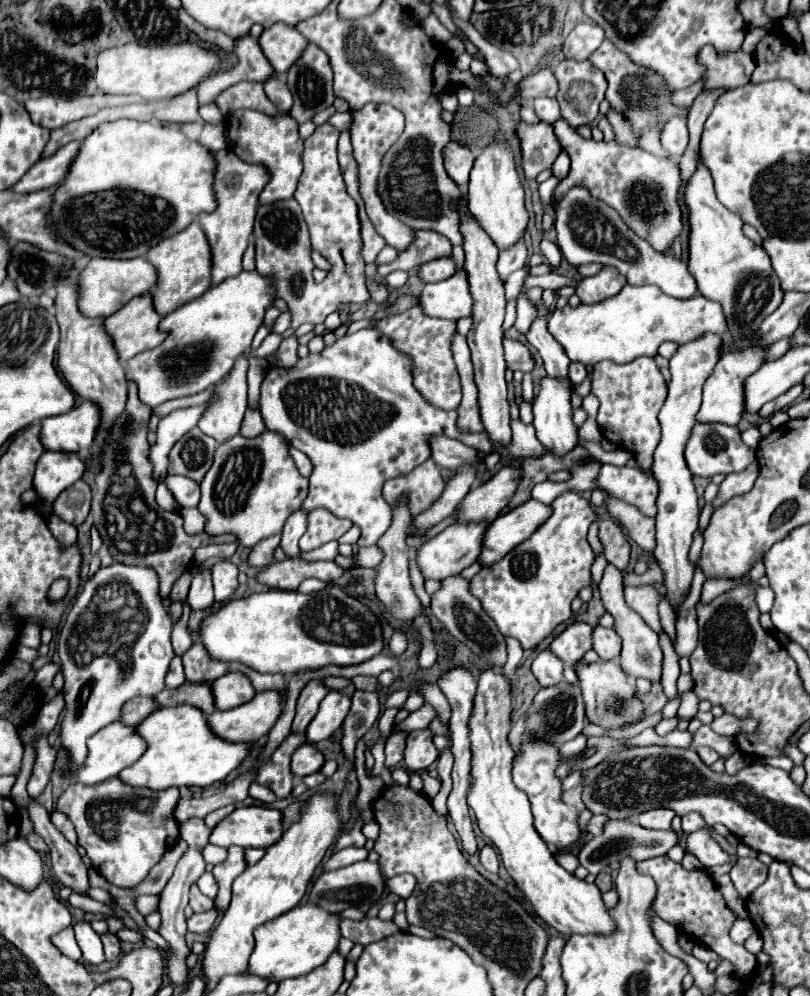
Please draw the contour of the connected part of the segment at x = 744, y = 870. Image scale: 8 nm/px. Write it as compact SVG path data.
M740 857L730 871L730 877L732 877L740 897L747 899L756 887L760 887L766 881L768 865L760 863L758 859L752 859L752 857Z

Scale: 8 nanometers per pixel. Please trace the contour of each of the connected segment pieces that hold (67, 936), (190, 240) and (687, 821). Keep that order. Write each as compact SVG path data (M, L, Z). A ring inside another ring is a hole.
M66 927L64 931L56 933L56 935L52 937L52 945L54 945L60 953L64 953L64 957L68 957L68 959L72 959L72 961L78 961L78 959L82 957L80 947L78 947L78 943L76 943L76 939L74 939L72 927Z
M198 221L188 225L188 229L180 231L176 237L168 237L168 241L160 241L156 249L150 249L146 253L146 259L156 267L158 271L158 283L152 291L154 305L160 315L168 315L180 305L204 295L212 287L210 271L212 271L212 249L206 239L204 229Z
M688 813L682 817L682 831L684 833L692 833L694 829L700 829L700 825L706 825L706 823L698 813Z

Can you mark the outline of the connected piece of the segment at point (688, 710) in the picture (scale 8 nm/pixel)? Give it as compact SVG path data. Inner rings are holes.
M686 691L680 695L680 707L678 707L678 717L694 717L698 713L698 703L700 699L692 693L692 691Z

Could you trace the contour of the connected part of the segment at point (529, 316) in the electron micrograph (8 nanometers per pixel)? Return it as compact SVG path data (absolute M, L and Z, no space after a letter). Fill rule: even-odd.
M518 295L518 317L516 317L516 323L514 327L520 331L520 333L528 333L530 325L538 319L538 309L536 305L526 297L526 295Z

